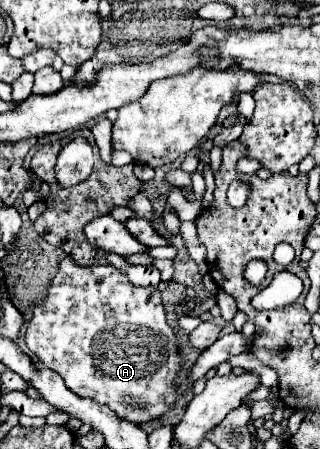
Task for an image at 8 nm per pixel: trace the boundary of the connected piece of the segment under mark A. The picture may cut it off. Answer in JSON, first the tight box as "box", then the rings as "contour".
{"box":[24,256,182,424],"contour":[[[66,256],[42,302],[34,306],[24,336],[30,352],[50,370],[64,378],[68,390],[80,398],[90,398],[108,406],[122,420],[144,424],[160,418],[176,404],[178,374],[182,372],[180,342],[174,328],[166,322],[162,294],[154,286],[134,286],[128,276],[114,266],[80,266]]]}

